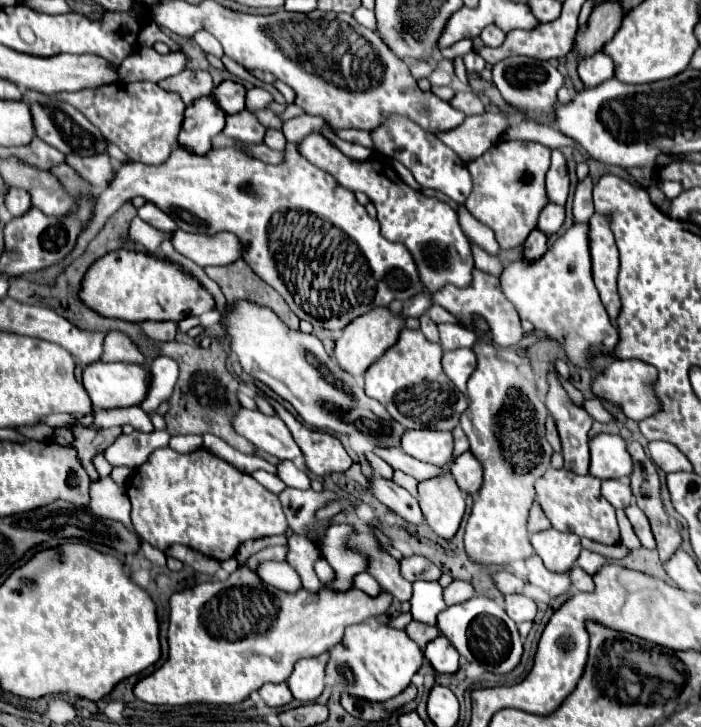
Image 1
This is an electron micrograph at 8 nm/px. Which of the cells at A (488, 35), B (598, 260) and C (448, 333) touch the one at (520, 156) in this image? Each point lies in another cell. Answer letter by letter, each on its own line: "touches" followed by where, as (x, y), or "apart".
A: apart
B: apart
C: apart

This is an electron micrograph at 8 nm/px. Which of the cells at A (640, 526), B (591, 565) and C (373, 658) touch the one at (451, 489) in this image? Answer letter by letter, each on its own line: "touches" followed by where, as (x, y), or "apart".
A: apart
B: apart
C: apart

